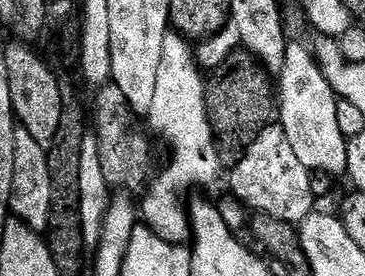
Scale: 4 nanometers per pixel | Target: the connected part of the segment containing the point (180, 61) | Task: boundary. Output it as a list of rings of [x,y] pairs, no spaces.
[[[168,33],[165,45],[162,46],[156,96],[147,114],[152,128],[169,142],[173,162],[169,170],[150,181],[149,194],[143,204],[141,202],[141,216],[159,238],[169,244],[182,245],[191,236],[190,217],[184,204],[182,206],[179,202],[171,202],[171,194],[177,189],[187,190],[193,186],[213,187],[221,176],[223,156],[208,118],[206,79],[197,63],[194,47],[178,33]]]

